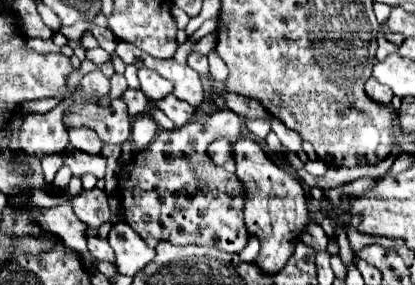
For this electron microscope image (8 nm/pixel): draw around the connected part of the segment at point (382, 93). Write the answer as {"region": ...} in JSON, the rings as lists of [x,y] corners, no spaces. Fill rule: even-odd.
{"region":[[[370,78],[366,82],[366,92],[372,100],[376,100],[378,104],[384,104],[384,106],[390,106],[394,94],[392,90],[388,90],[388,86],[382,86],[380,82],[376,82],[376,78]]]}

